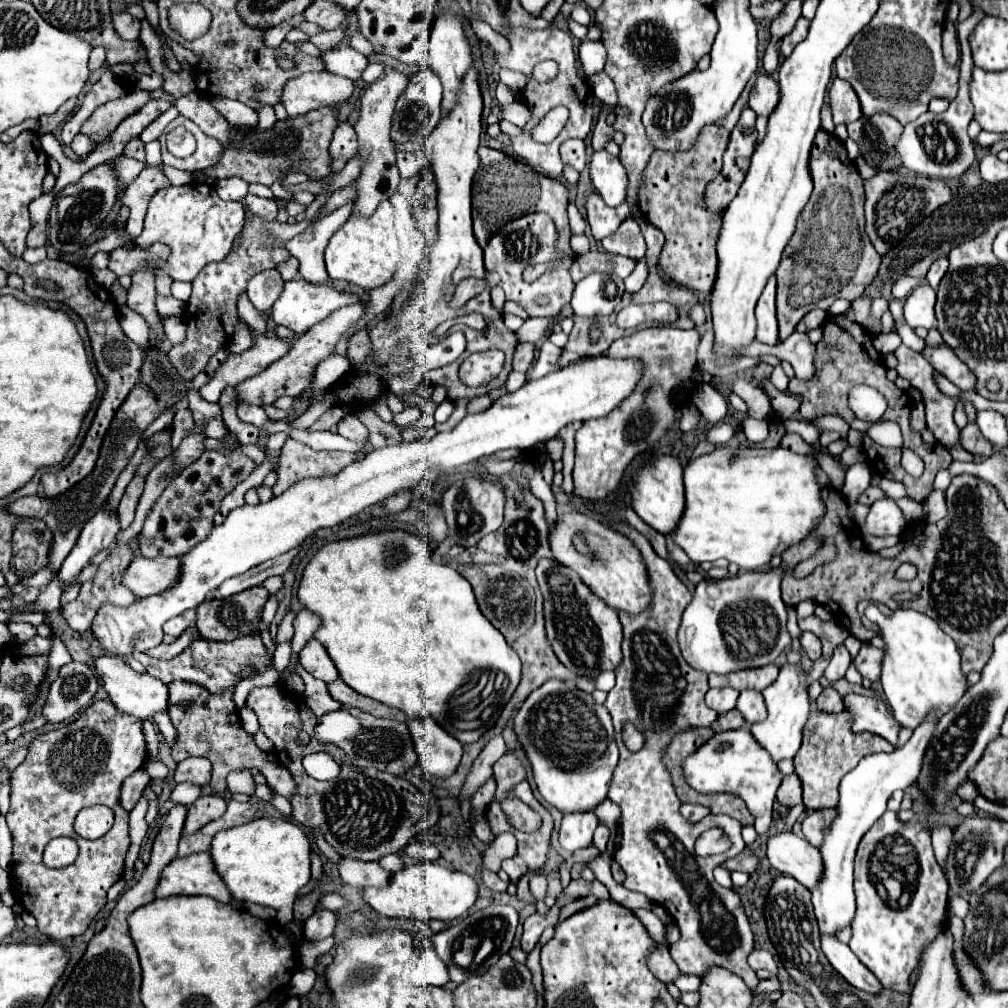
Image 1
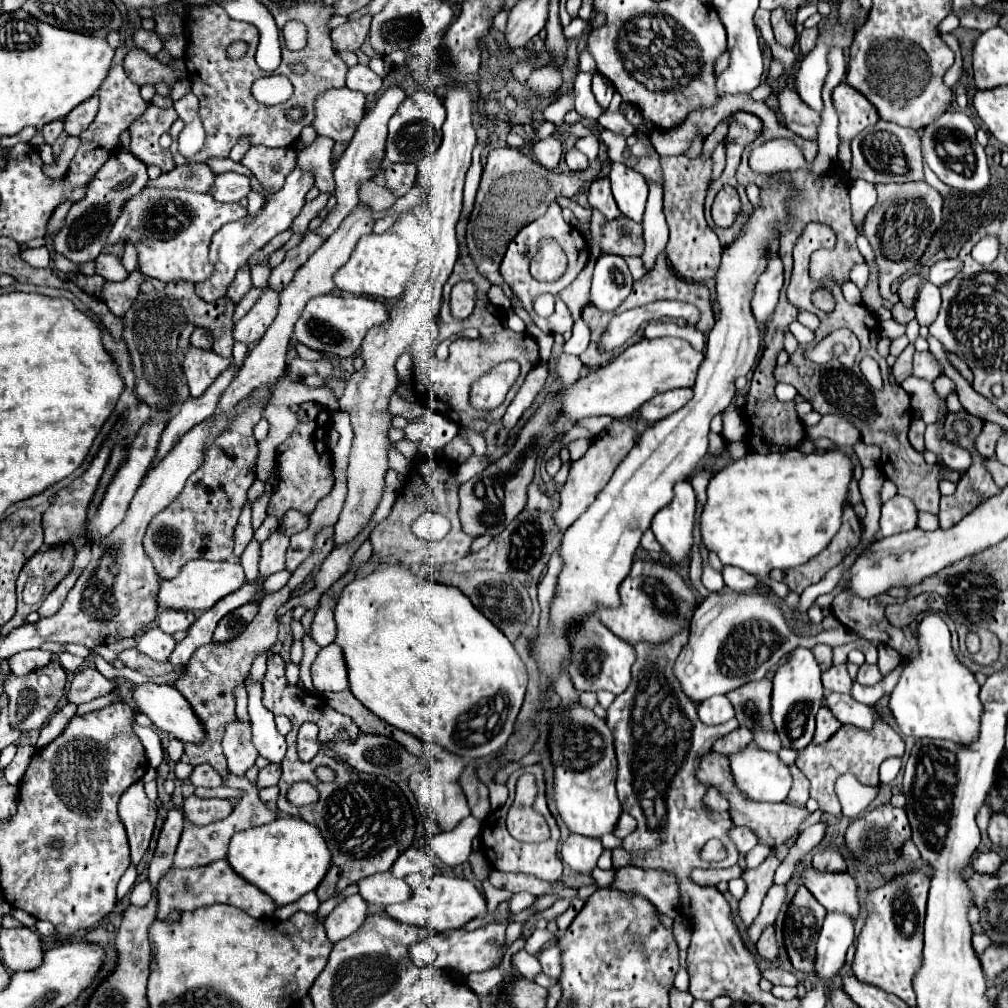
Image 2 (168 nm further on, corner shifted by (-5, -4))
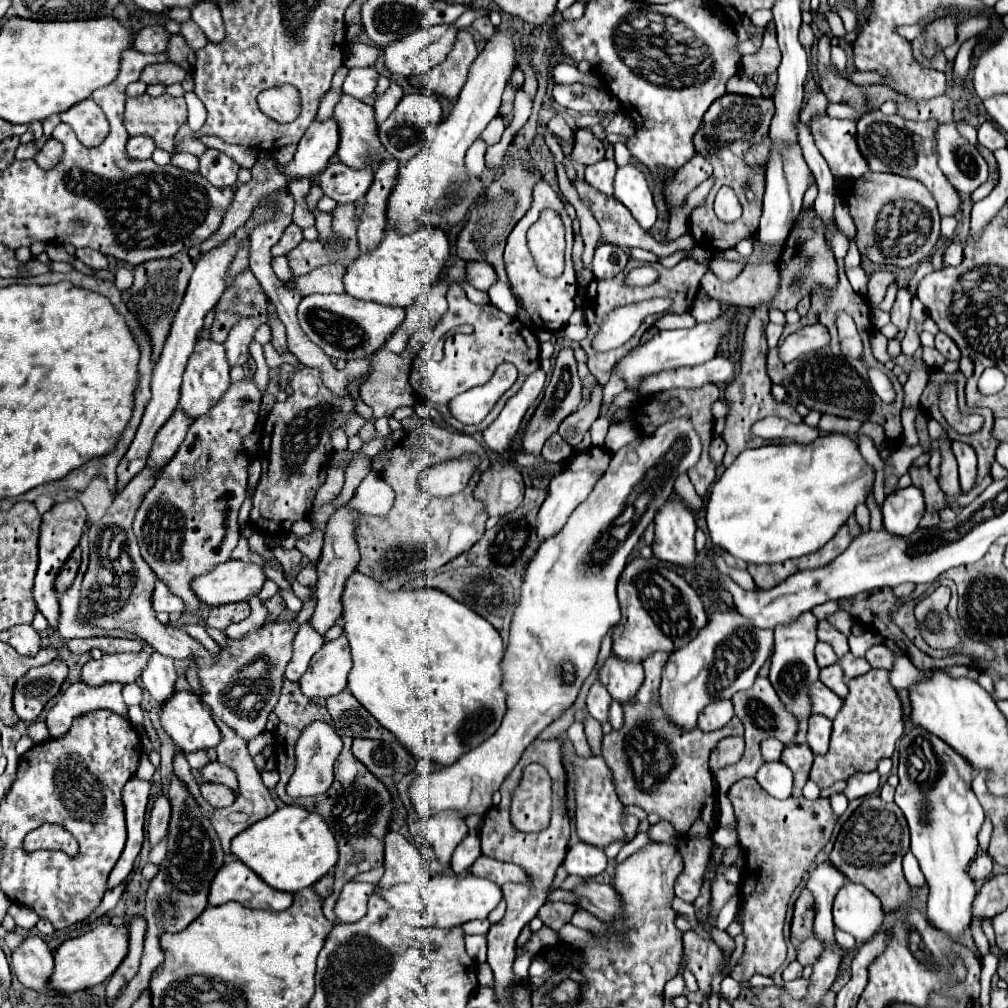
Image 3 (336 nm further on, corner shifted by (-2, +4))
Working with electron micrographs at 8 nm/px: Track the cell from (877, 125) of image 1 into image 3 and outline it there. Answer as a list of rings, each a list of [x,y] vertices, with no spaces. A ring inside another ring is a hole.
[[[870,111],[858,121],[858,147],[862,155],[866,157],[870,171],[882,171],[882,173],[894,173],[900,177],[910,177],[922,181],[932,197],[938,203],[938,211],[942,217],[954,217],[960,207],[960,197],[956,189],[948,183],[944,173],[938,167],[938,155],[936,155],[936,127],[938,121],[926,121],[920,125],[906,125],[906,121],[898,115],[882,115],[880,111]]]

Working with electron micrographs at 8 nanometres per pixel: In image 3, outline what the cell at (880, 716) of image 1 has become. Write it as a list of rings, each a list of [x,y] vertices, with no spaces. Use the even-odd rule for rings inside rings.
[[[820,681],[812,683],[810,703],[812,703],[812,707],[810,707],[812,713],[820,713],[828,719],[834,719],[842,707],[842,699],[836,693],[832,693],[828,687],[824,687],[824,683],[820,683]]]

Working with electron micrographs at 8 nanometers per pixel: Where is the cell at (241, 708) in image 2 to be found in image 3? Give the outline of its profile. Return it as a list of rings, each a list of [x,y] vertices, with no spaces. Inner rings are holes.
[[[196,624],[196,625],[183,625],[178,627],[179,629],[185,631],[190,636],[198,639],[208,651],[210,651],[213,655],[218,655],[220,652],[219,645],[208,635],[205,630],[205,627]]]

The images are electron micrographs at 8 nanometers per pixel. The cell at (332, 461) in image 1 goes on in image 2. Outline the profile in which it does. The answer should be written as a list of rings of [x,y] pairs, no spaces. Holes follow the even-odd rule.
[[[303,403],[297,415],[299,415],[299,427],[295,427],[295,431],[277,449],[281,483],[269,501],[269,513],[277,515],[279,519],[287,509],[299,509],[301,513],[309,515],[315,509],[317,501],[325,497],[333,487],[331,453],[325,447],[317,447],[315,439],[311,437],[315,435],[315,421],[329,421],[329,413],[319,403]]]

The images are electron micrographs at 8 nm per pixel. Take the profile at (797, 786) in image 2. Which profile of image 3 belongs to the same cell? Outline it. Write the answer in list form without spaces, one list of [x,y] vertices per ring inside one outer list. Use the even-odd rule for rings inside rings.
[[[796,743],[788,745],[782,753],[782,761],[792,769],[794,773],[794,787],[802,789],[804,783],[808,781],[808,771],[812,767],[814,755],[806,743]]]

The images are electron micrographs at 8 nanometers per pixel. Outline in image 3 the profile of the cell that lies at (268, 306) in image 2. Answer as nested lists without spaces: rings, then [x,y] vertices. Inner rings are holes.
[[[246,317],[246,319],[240,319],[238,325],[232,327],[232,331],[228,335],[228,341],[224,343],[224,347],[226,347],[226,359],[228,359],[230,367],[234,367],[234,365],[246,365],[246,361],[250,357],[248,345],[250,345],[258,325],[260,323],[256,319]]]

